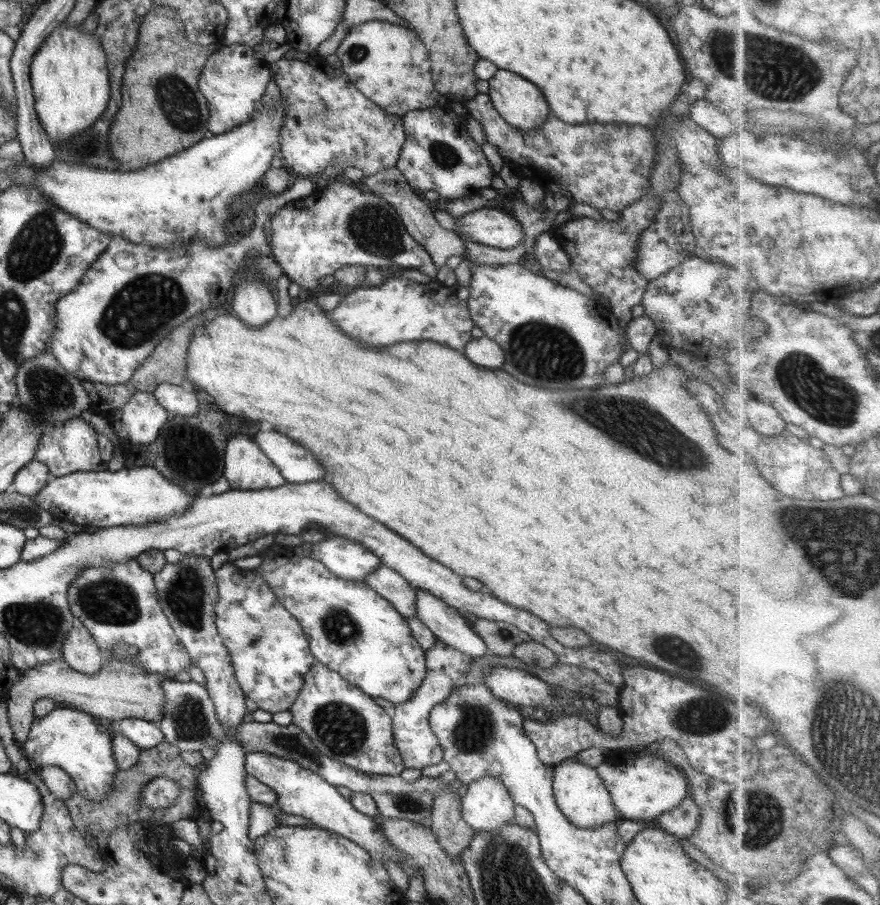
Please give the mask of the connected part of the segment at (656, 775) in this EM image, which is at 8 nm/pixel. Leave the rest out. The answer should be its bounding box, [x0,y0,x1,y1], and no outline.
[595,753,690,823]

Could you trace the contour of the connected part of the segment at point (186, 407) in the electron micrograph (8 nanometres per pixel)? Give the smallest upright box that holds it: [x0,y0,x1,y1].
[153,383,198,416]

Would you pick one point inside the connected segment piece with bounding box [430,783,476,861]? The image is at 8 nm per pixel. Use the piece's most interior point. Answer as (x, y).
(453, 833)

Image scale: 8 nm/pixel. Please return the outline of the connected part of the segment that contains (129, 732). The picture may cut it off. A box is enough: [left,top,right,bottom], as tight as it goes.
[107,718,165,750]

